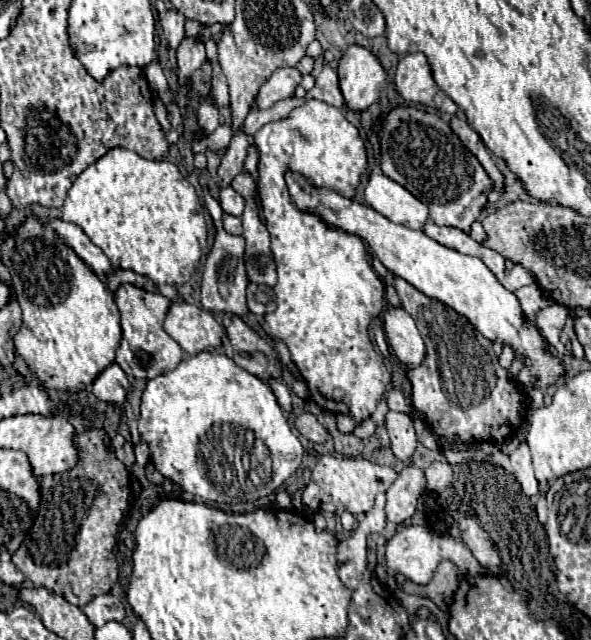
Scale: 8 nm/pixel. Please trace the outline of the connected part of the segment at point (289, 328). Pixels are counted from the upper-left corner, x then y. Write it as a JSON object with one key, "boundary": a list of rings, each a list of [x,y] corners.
{"boundary":[[[316,99],[292,109],[286,119],[264,125],[254,135],[254,141],[260,153],[258,197],[266,219],[266,229],[272,239],[274,261],[278,267],[278,283],[274,285],[278,307],[274,313],[264,317],[262,327],[268,337],[278,337],[288,345],[294,365],[300,369],[300,375],[304,377],[308,389],[314,393],[316,401],[322,407],[334,405],[338,413],[346,413],[354,417],[356,423],[360,423],[374,413],[384,387],[390,383],[390,373],[382,361],[382,355],[376,351],[370,339],[370,321],[384,310],[384,283],[370,267],[364,241],[358,235],[346,233],[338,227],[330,227],[318,215],[296,209],[290,199],[284,173],[300,173],[312,187],[326,187],[346,199],[352,199],[360,185],[360,175],[368,165],[364,141],[358,129],[342,115],[340,109]]]}

